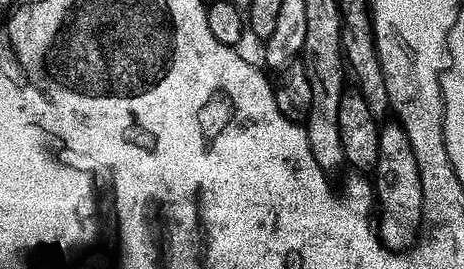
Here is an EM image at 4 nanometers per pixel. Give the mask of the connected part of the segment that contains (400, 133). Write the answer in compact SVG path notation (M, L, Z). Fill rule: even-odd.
M393 123L381 130L380 155L378 168L372 184L376 194L377 204L382 209L380 217L380 236L386 248L394 253L405 253L414 248L422 227L422 208L424 207L424 187L420 179L420 167L416 163L416 151L412 151L412 143L402 126Z

